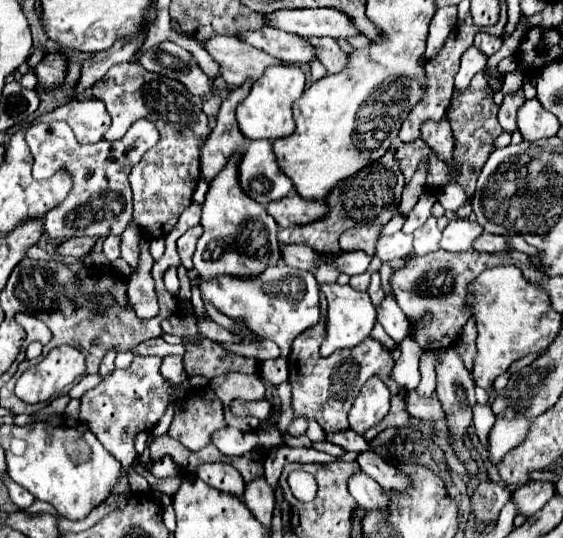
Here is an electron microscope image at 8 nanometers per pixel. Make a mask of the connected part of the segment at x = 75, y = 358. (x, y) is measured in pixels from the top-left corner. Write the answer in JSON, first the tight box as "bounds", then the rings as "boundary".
{"bounds":[16,346,86,404],"boundary":[[[72,346],[52,348],[16,382],[16,396],[28,404],[46,402],[86,370],[84,354]]]}

